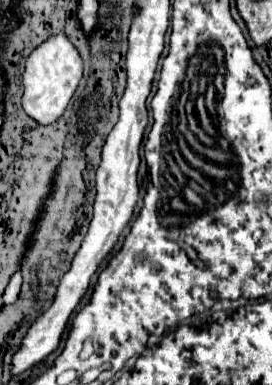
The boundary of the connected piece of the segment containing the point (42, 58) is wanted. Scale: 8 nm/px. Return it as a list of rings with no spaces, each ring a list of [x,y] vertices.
[[[59,32],[47,38],[27,56],[27,64],[23,72],[25,92],[21,100],[25,114],[35,118],[39,124],[55,122],[65,112],[81,76],[83,76],[83,60],[79,56],[79,50],[69,40],[69,36]]]

